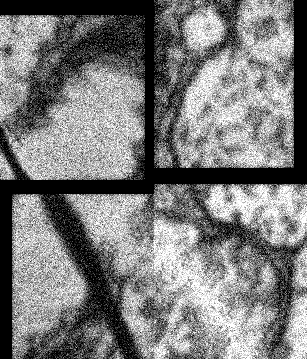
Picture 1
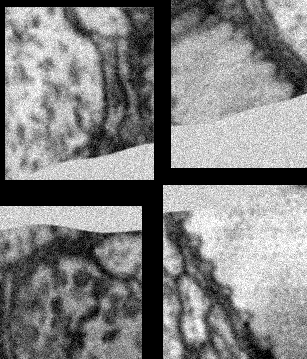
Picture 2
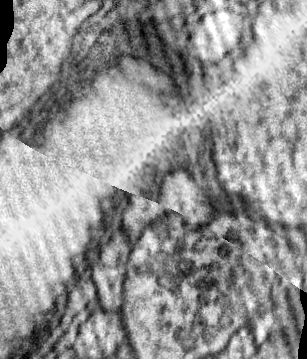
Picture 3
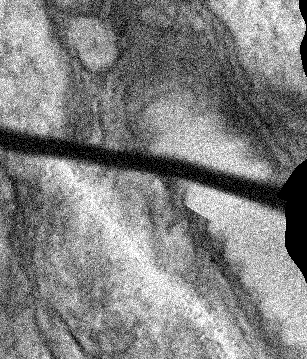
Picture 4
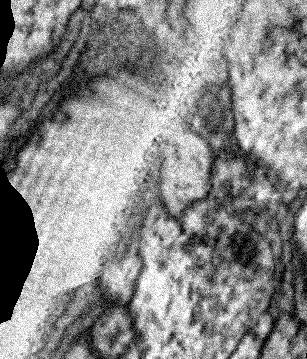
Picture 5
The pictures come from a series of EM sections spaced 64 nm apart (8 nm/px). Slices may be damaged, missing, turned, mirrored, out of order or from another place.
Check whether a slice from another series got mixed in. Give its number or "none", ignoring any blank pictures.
none

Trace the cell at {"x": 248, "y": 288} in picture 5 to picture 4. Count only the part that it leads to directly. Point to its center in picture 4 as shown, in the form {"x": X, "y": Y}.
{"x": 108, "y": 262}

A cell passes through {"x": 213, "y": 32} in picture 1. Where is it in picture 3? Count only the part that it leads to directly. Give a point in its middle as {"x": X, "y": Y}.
{"x": 213, "y": 36}

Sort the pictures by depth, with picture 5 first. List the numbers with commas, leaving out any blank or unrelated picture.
5, 4, 3, 2, 1

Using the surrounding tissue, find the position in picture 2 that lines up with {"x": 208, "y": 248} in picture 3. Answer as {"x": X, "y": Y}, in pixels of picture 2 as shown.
{"x": 71, "y": 296}

